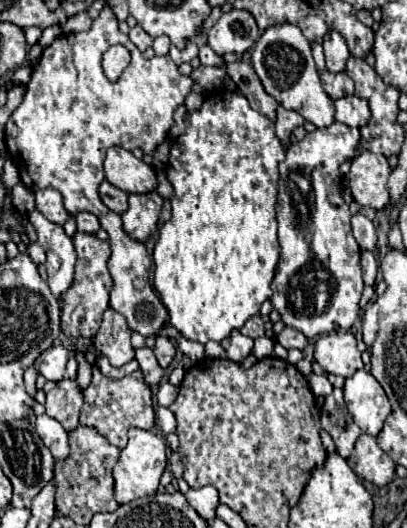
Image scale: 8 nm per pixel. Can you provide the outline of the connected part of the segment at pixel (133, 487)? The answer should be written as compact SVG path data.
M130 428L128 430L128 444L120 452L120 460L114 466L112 478L114 478L114 498L118 504L132 502L136 498L144 498L150 494L156 494L160 476L166 468L166 442L158 438L150 430L140 430L140 428Z

